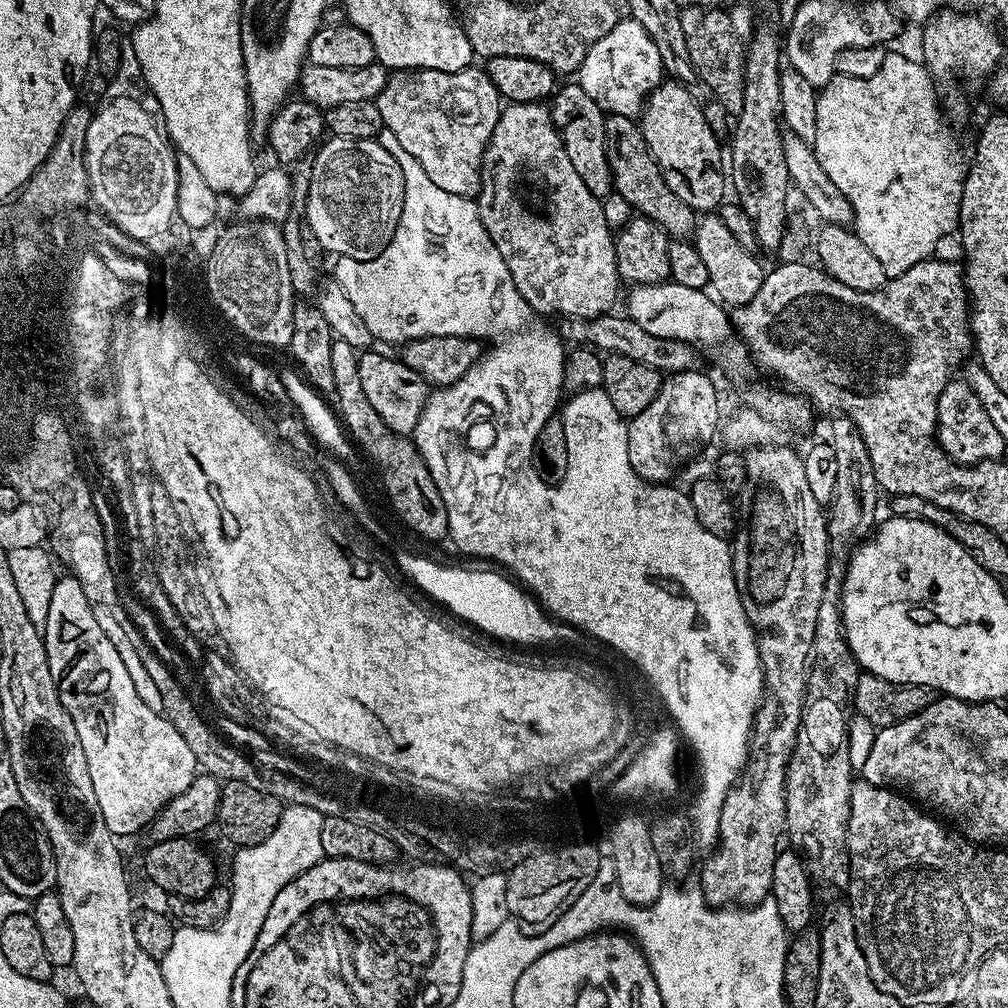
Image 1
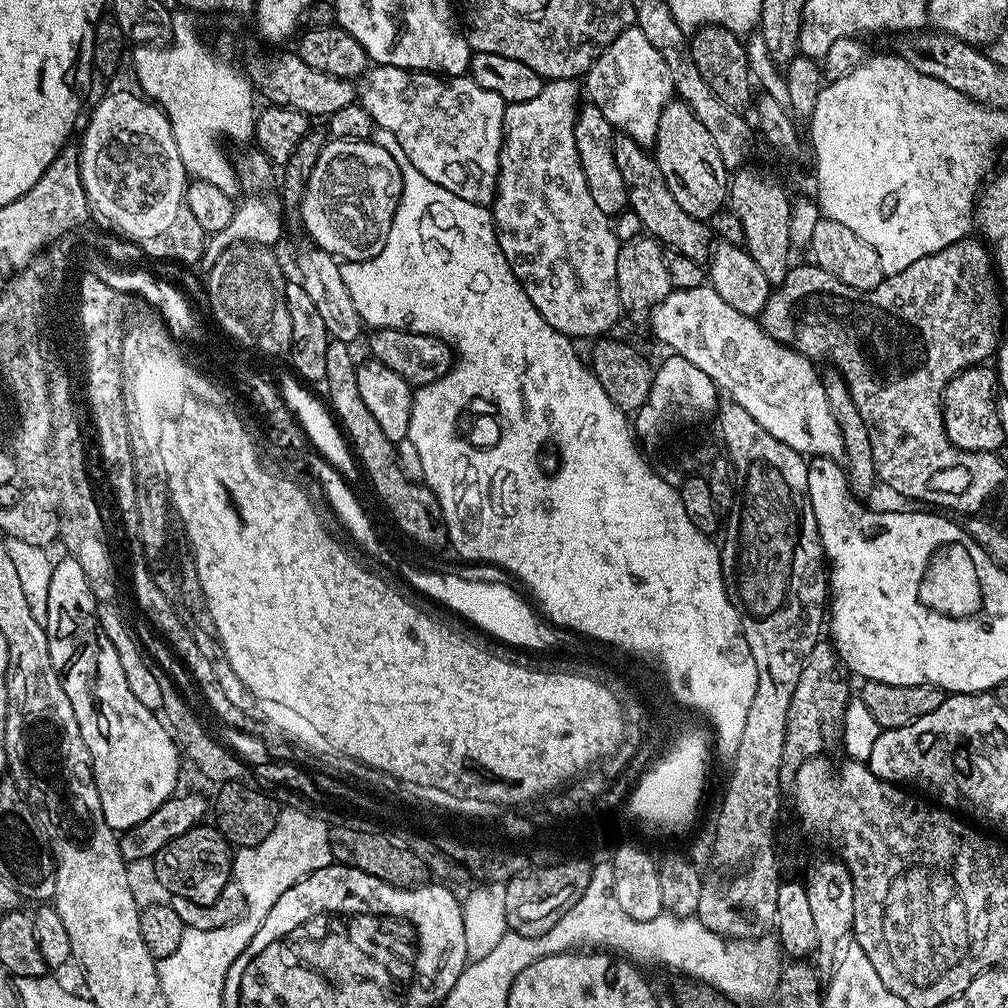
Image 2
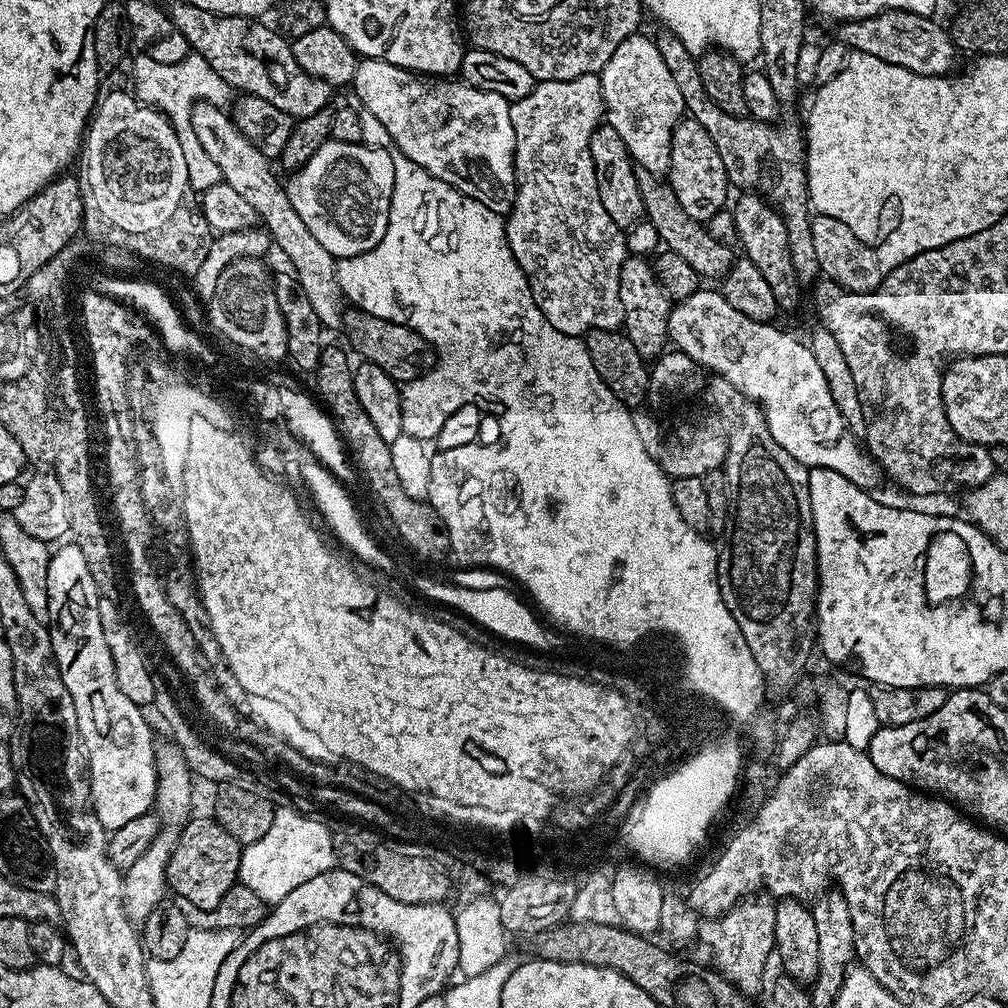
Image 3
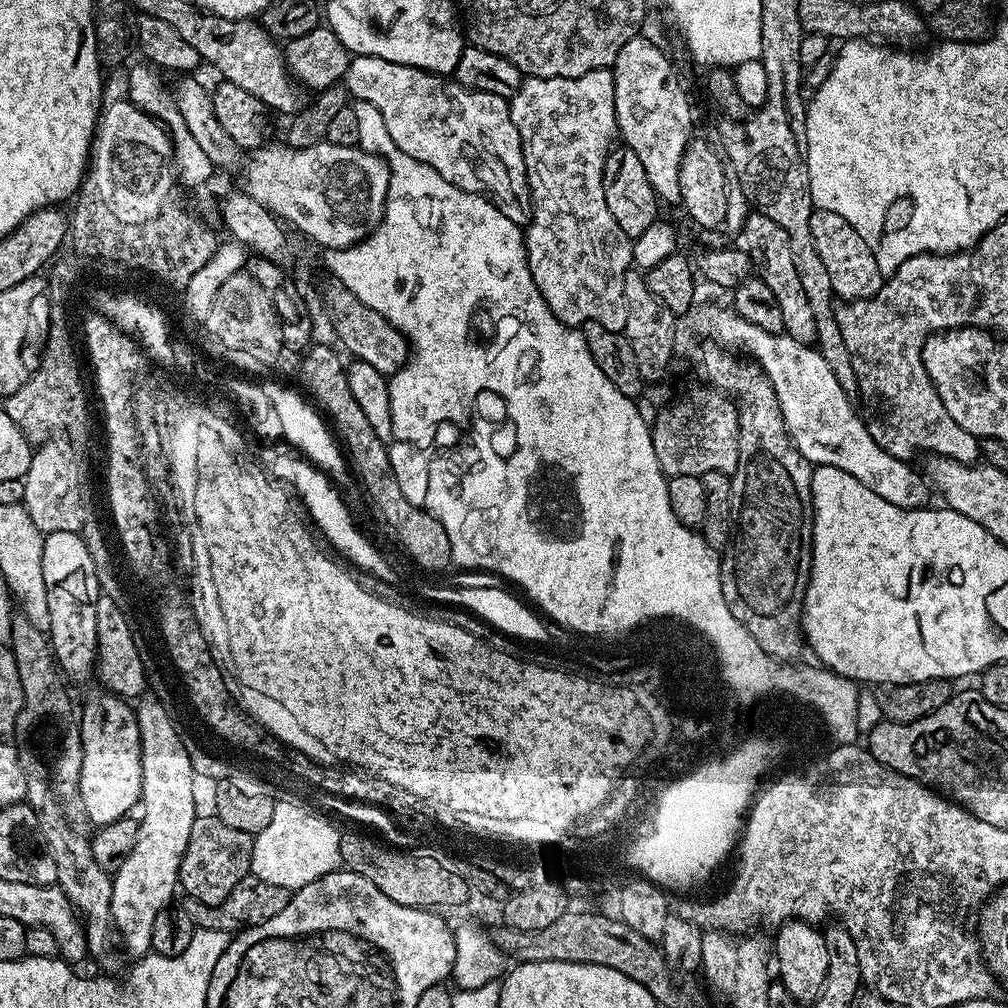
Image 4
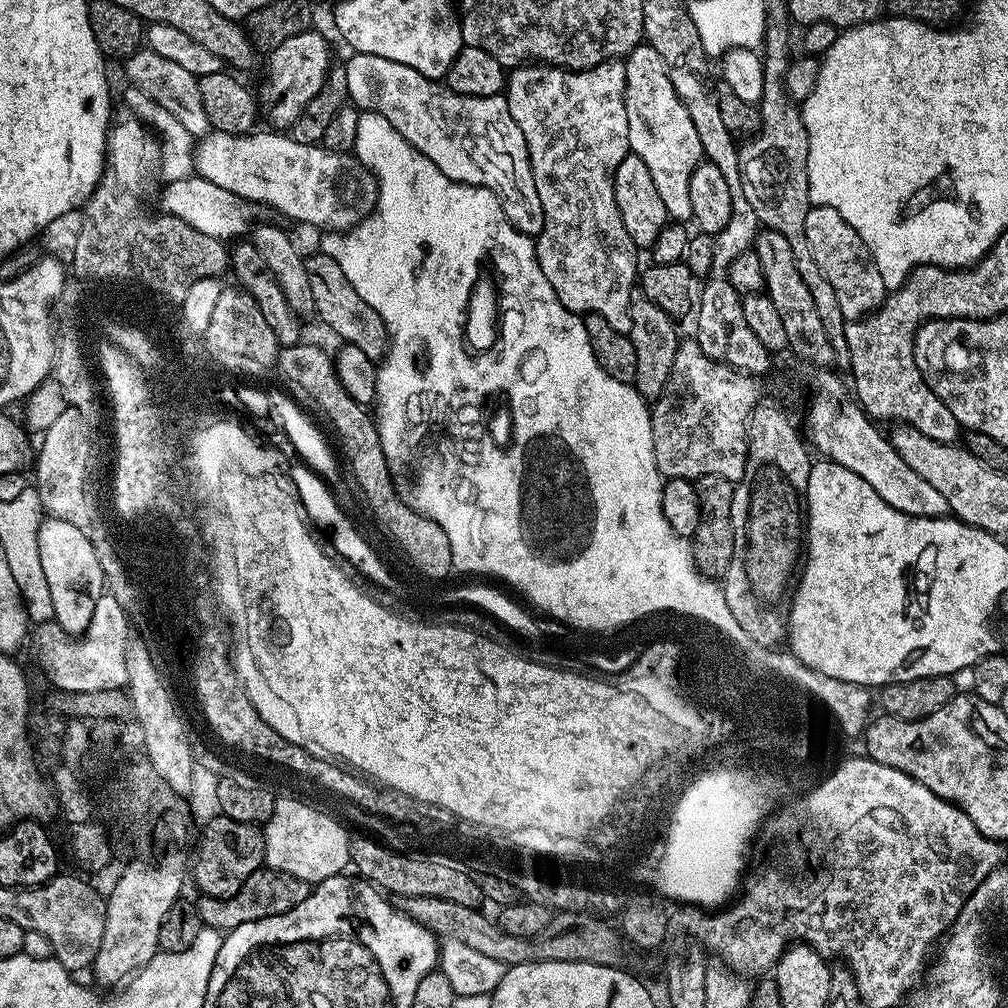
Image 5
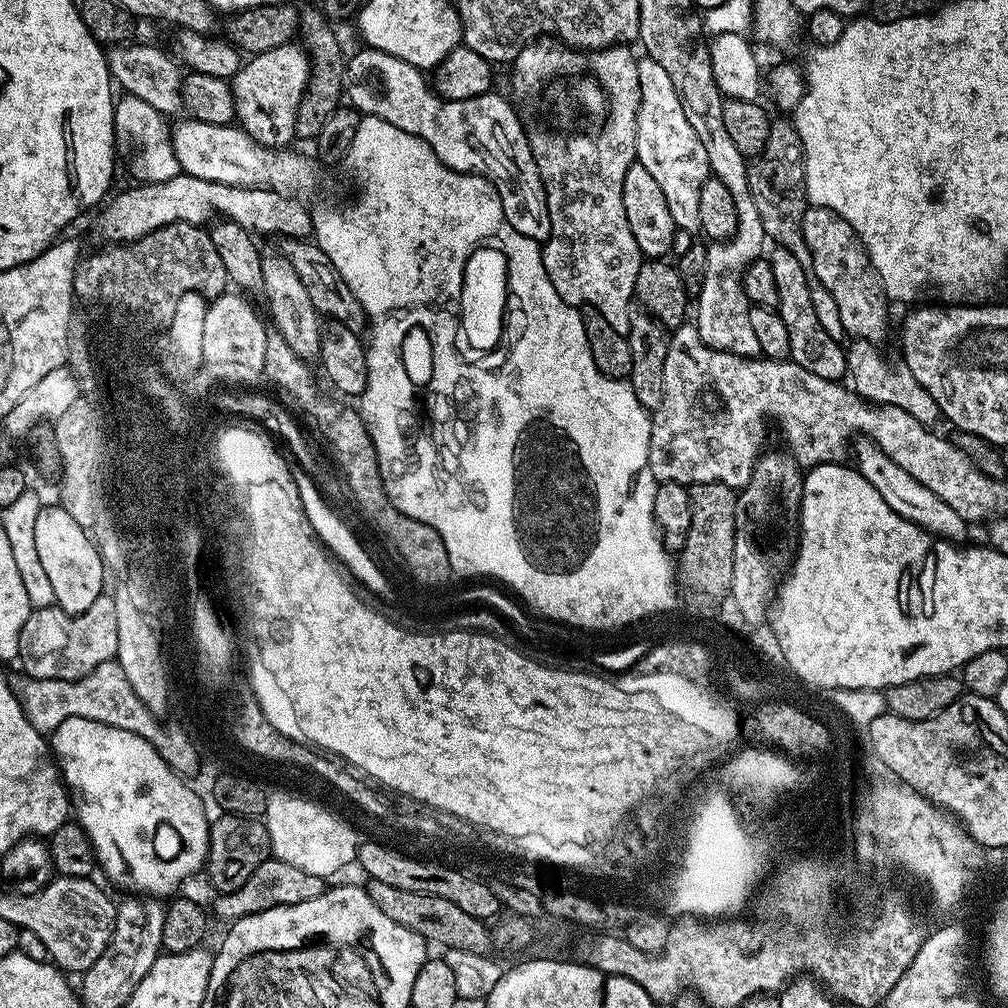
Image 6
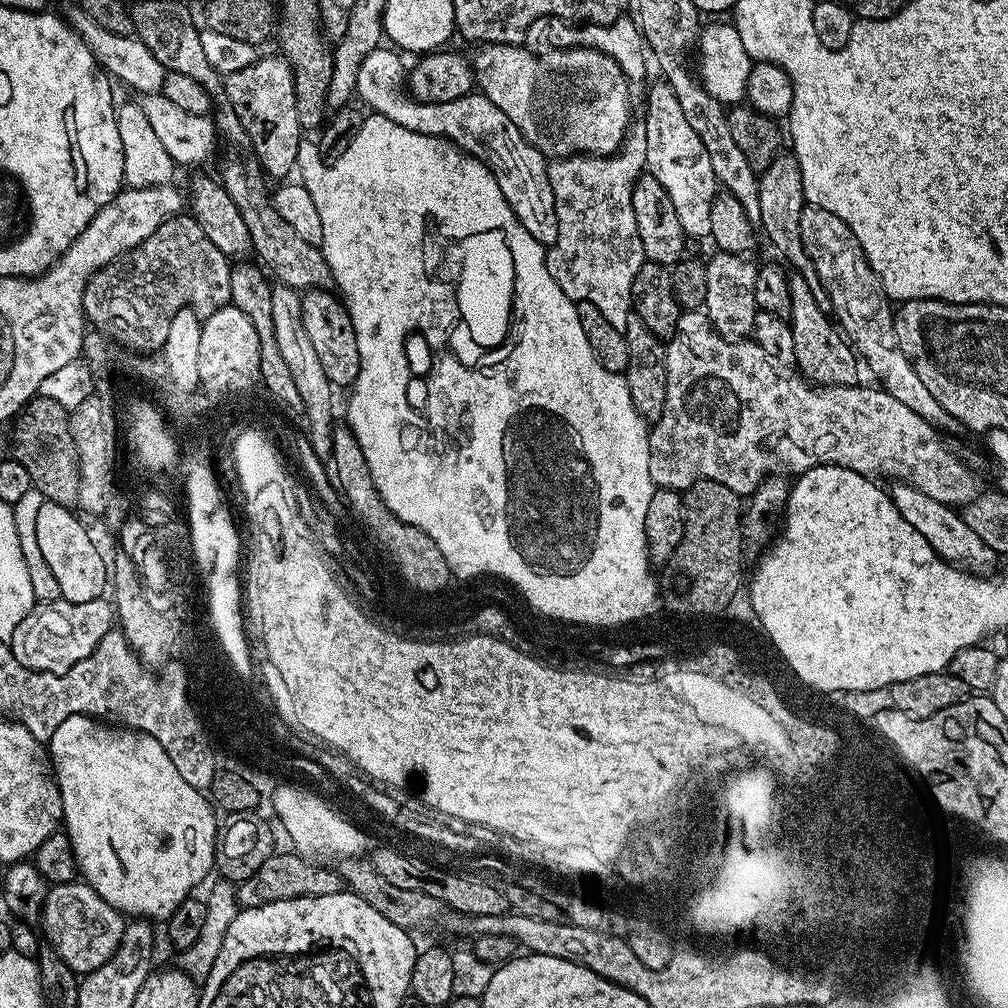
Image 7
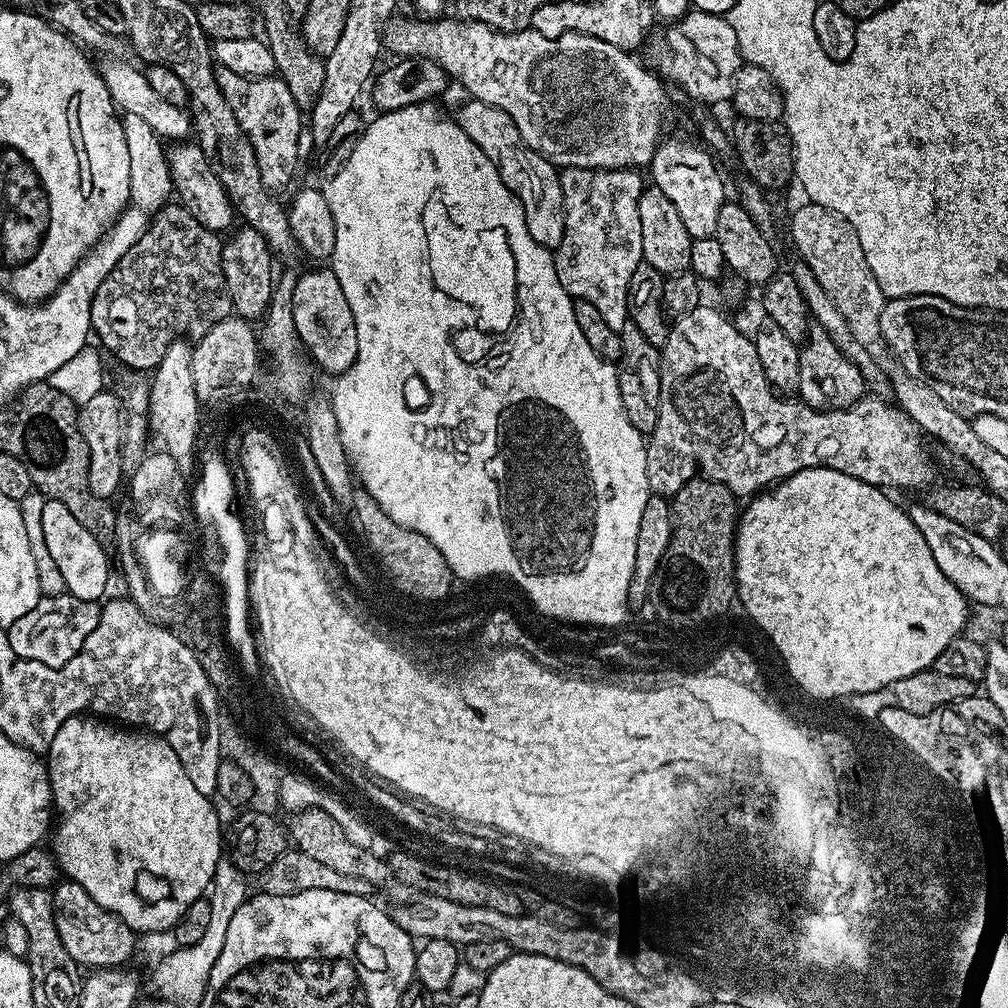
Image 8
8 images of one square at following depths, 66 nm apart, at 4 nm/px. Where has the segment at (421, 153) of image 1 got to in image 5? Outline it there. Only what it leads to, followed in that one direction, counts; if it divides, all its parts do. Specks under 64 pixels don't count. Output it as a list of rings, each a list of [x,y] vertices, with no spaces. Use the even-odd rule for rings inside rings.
[[[378,54],[349,55],[348,64],[343,65],[348,87],[348,99],[357,109],[365,112],[377,112],[402,134],[414,150],[418,150],[446,178],[463,184],[480,184],[489,188],[500,199],[506,218],[520,232],[527,236],[537,237],[544,225],[542,202],[538,198],[538,186],[534,186],[534,174],[530,166],[530,158],[526,150],[526,138],[522,138],[522,130],[518,130],[518,122],[510,118],[510,106],[507,95],[499,96],[467,96],[458,94],[447,83],[437,82],[418,74],[410,66],[402,66],[402,62],[390,62],[390,58],[378,58]]]

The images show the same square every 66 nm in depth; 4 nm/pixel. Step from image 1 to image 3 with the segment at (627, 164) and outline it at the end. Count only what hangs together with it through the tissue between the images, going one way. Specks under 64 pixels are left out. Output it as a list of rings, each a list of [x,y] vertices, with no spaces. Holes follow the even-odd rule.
[[[637,167],[636,177],[638,178],[638,190],[642,190],[647,223],[652,223],[657,238],[664,243],[663,247],[669,252],[679,254],[688,265],[694,266],[696,273],[705,281],[723,281],[725,274],[729,272],[734,263],[733,249],[710,238],[707,227],[701,221],[690,218],[686,210],[682,210],[682,202],[678,202],[674,190],[668,187],[661,177],[655,176],[653,172],[647,172],[642,167]]]

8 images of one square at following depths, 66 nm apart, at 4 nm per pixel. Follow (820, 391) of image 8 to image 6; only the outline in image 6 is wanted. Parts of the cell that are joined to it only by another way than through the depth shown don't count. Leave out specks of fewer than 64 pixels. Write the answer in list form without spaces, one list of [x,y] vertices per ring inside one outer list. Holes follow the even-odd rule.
[[[779,246],[773,247],[767,253],[766,259],[770,262],[770,270],[774,272],[774,283],[778,285],[778,302],[775,309],[780,313],[790,337],[792,363],[802,366],[802,370],[810,370],[810,374],[818,374],[818,378],[843,381],[848,376],[848,354],[845,345],[830,338],[830,334],[826,334],[822,327],[822,322],[818,322],[818,313],[814,310],[810,286],[806,283],[802,266],[794,259],[794,254],[790,254],[790,250]]]

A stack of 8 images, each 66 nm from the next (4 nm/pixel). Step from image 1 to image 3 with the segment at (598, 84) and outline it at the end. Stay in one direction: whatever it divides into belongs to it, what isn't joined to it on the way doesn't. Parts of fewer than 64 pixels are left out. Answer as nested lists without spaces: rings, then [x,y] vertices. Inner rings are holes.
[[[643,34],[626,38],[626,42],[610,54],[610,62],[606,62],[598,75],[607,124],[618,130],[618,138],[626,142],[629,154],[639,167],[663,177],[670,166],[672,132],[686,109],[670,66],[666,66],[662,54],[658,54],[655,39]]]

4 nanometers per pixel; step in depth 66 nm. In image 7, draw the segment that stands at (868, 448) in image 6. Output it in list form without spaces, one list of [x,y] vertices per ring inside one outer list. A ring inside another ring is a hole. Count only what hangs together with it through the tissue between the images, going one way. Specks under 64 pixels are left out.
[[[896,482],[891,486],[890,495],[898,514],[902,514],[902,518],[906,518],[906,522],[910,522],[910,526],[914,526],[914,530],[918,530],[918,534],[922,534],[926,542],[930,542],[940,559],[947,560],[953,566],[961,564],[972,574],[987,573],[984,572],[987,568],[995,566],[997,552],[990,550],[990,546],[986,546],[982,538],[978,538],[978,534],[974,534],[974,530],[966,526],[963,515],[953,505],[934,502],[930,494],[922,494],[922,490],[918,490],[913,484]]]

